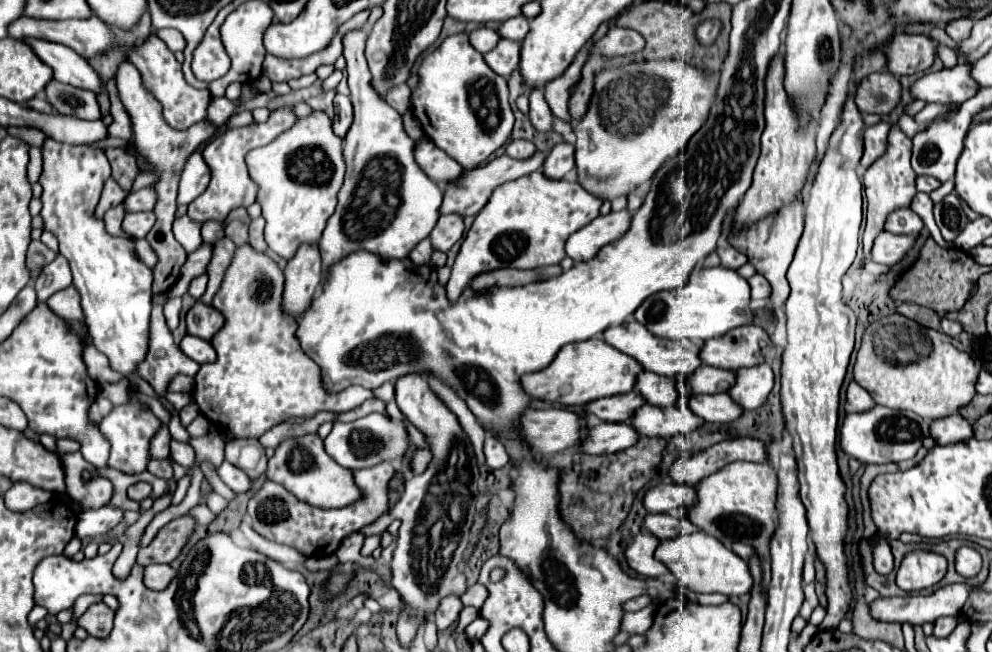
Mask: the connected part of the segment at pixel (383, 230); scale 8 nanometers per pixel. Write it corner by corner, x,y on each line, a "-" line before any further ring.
350,30
346,32
344,50
342,56
346,58
346,72
348,72
348,86
350,86
350,98
354,104
354,122
342,142
344,146
344,162
346,162
346,178
344,186
338,194
338,206
336,212
328,218
328,224
322,232
322,238
318,242
320,254
322,254
322,272
328,274
330,266
346,258
348,254
356,250
368,250
382,260
402,260
408,258
410,252
416,248
418,242
430,236
438,222
438,208
442,204
442,188
436,182
430,182
426,174
418,168
418,164
412,158
414,140
406,134
402,126
402,116
388,106
378,94
374,94
374,88
370,86
370,70
364,58
364,44
366,44
366,30

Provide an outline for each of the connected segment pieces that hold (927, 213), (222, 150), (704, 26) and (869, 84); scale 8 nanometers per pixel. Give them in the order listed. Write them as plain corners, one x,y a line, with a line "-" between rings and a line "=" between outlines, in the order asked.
918,192
916,196
914,196
914,200
912,200
912,204
910,204
910,208
924,220
924,224
926,224
926,228
930,230
930,234
932,238
936,241
936,243
942,248
950,248
947,246
953,246
953,242
946,242
941,235
941,232
934,220
934,214
932,214
932,208
934,208
934,204
932,204
932,200
930,200
930,196
928,194
924,194
924,192
=
282,106
282,108
276,108
272,110
268,122
264,124
248,124
248,126
242,126
242,128
234,128
234,130
228,130
224,132
222,136
218,136
212,144
206,146
206,150
202,152
208,168
210,168
210,174
212,174
212,180
206,188
204,194
200,194
190,206
188,206
188,216
194,220
194,222
208,222
208,220
216,220
216,222
224,222
228,218
228,214
236,208
248,208
252,202
256,202
256,196
258,196
258,184
250,178
248,174
248,166
246,166
246,154
254,148
260,148
260,146
266,146
270,144
274,138
278,138
278,134
290,130
290,126
294,126
294,120
298,120
298,116
294,114
294,106
=
716,18
714,20
702,20
696,28
696,40
702,46
712,46
720,32
722,32
722,22
718,22
=
890,72
866,76
856,90
856,106
862,114
890,114
902,100
902,84

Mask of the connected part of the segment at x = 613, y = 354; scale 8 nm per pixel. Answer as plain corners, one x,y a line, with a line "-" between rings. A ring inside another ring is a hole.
590,338
584,342
566,344
546,370
526,374
522,378
522,386
532,398
560,402
566,406
586,406
596,398
632,392
634,382
638,382
638,374
642,372
642,366
638,366
634,358
614,350
610,344
602,342
602,338

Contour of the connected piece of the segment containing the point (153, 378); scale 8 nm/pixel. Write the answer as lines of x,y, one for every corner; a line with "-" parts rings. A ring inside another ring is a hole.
162,306
152,308
150,318
150,334
148,334
148,354
138,364
138,374
144,378
158,394
166,392
166,386
172,374
182,374
195,377
200,364
186,358
182,350
174,344
172,332
166,326

